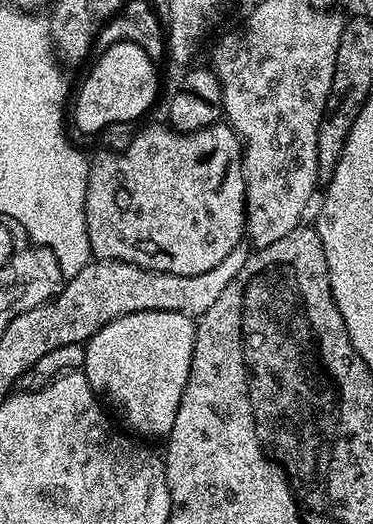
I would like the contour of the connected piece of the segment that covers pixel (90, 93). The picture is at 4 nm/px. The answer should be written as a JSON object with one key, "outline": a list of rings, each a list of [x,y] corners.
{"outline":[[[115,43],[92,62],[89,74],[77,93],[77,106],[72,106],[71,121],[85,133],[97,133],[108,125],[121,125],[141,117],[157,97],[158,62],[152,61],[135,43]]]}

